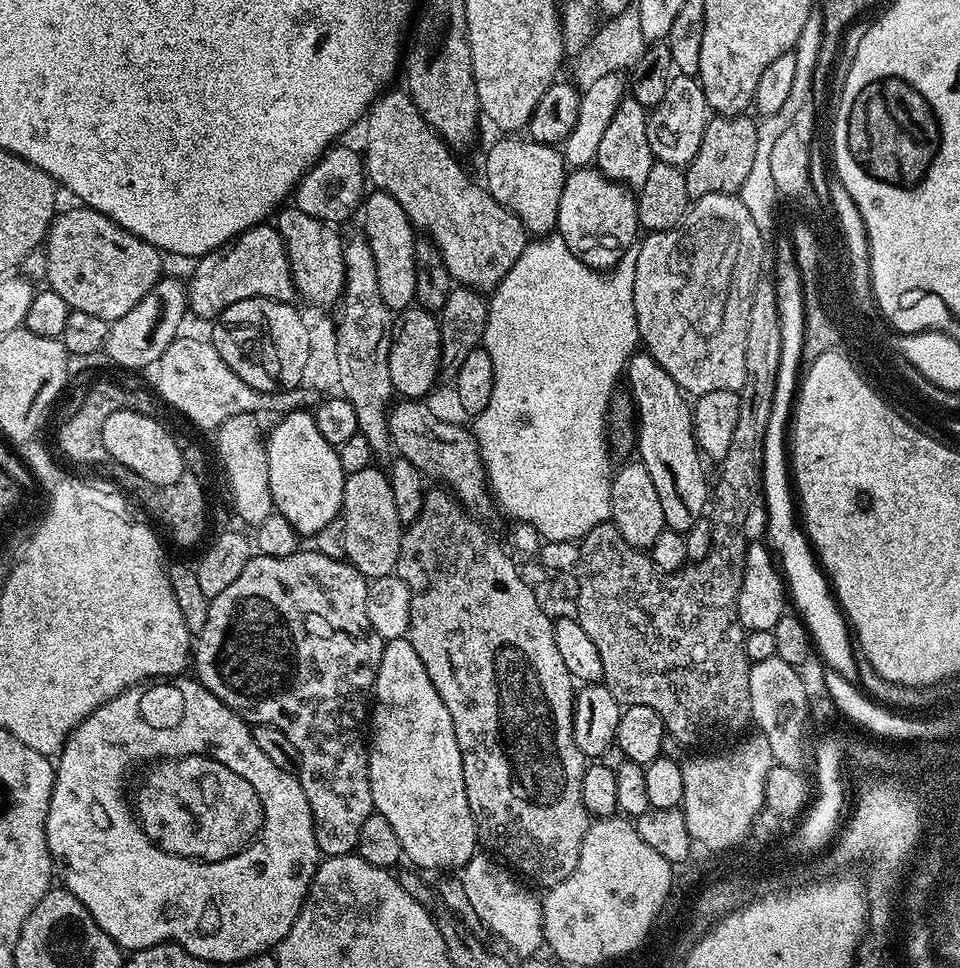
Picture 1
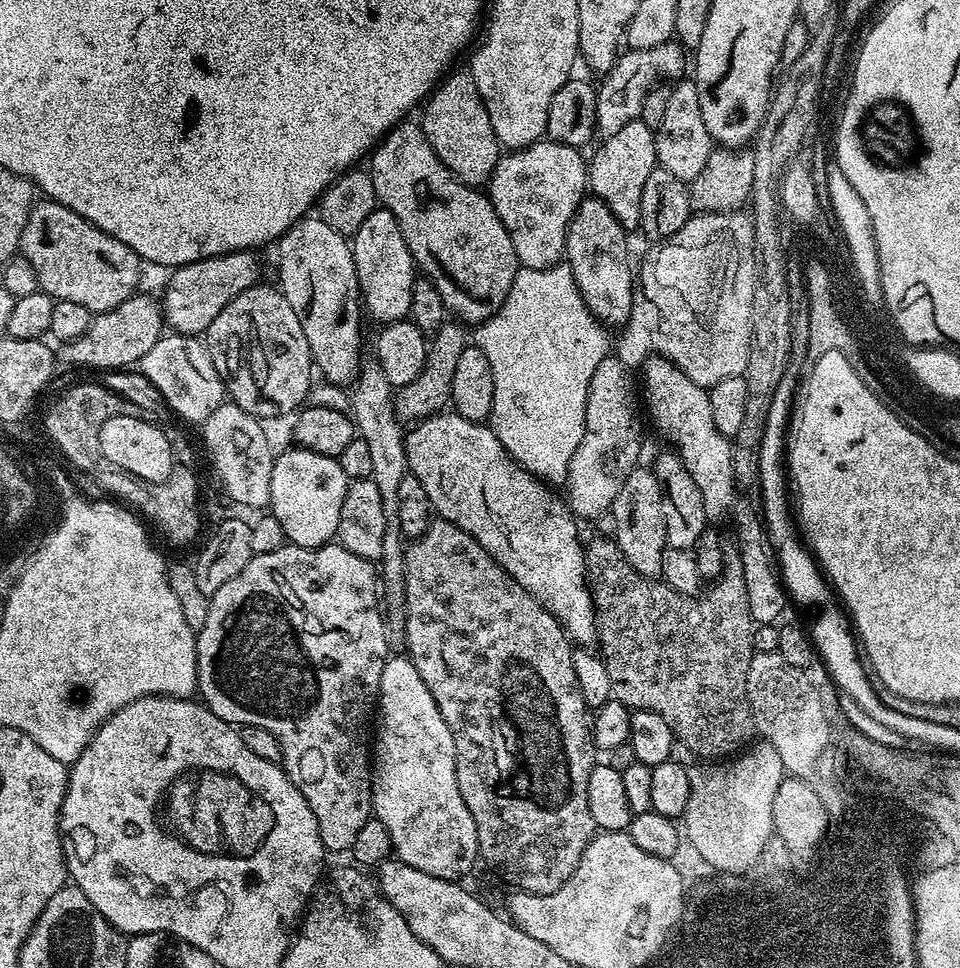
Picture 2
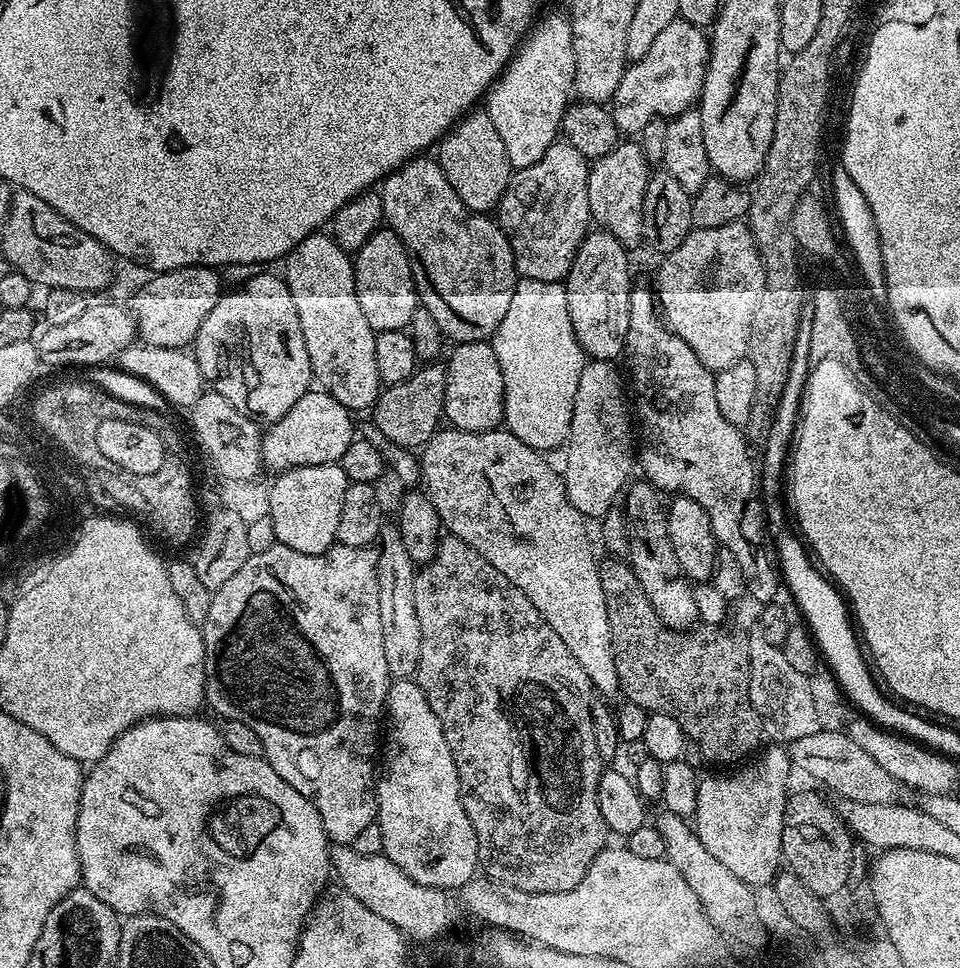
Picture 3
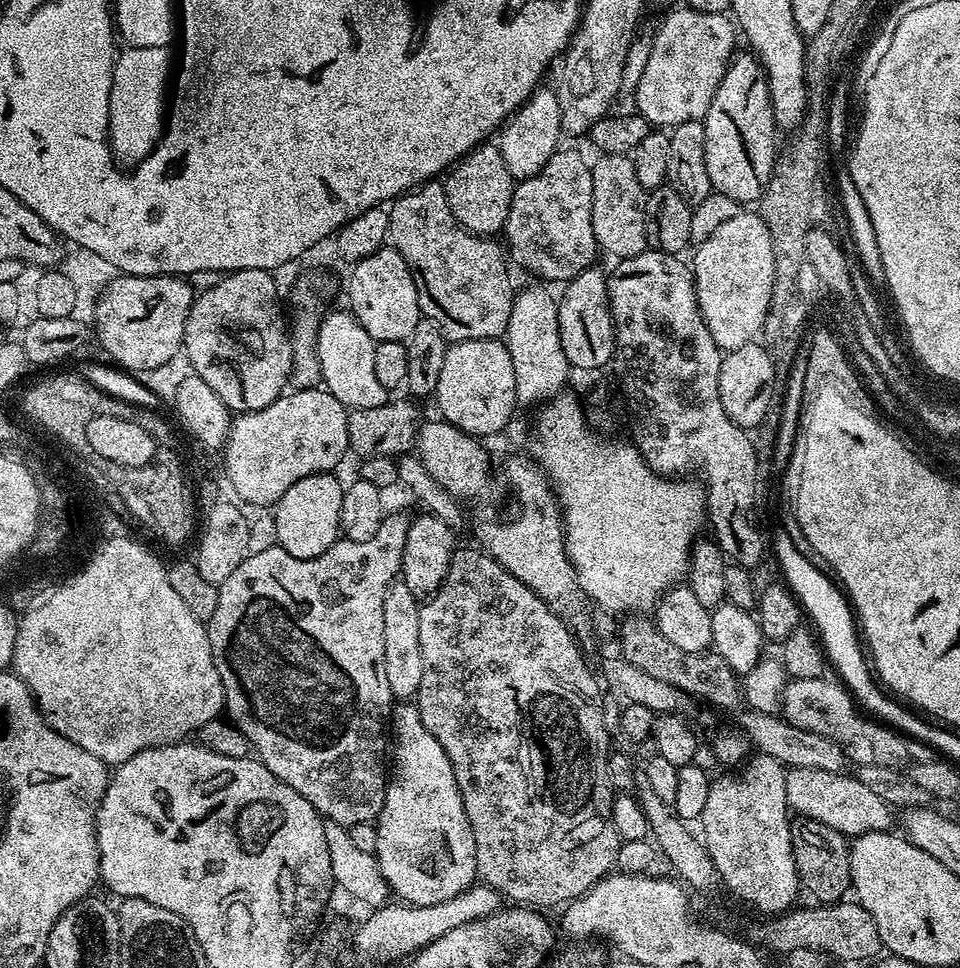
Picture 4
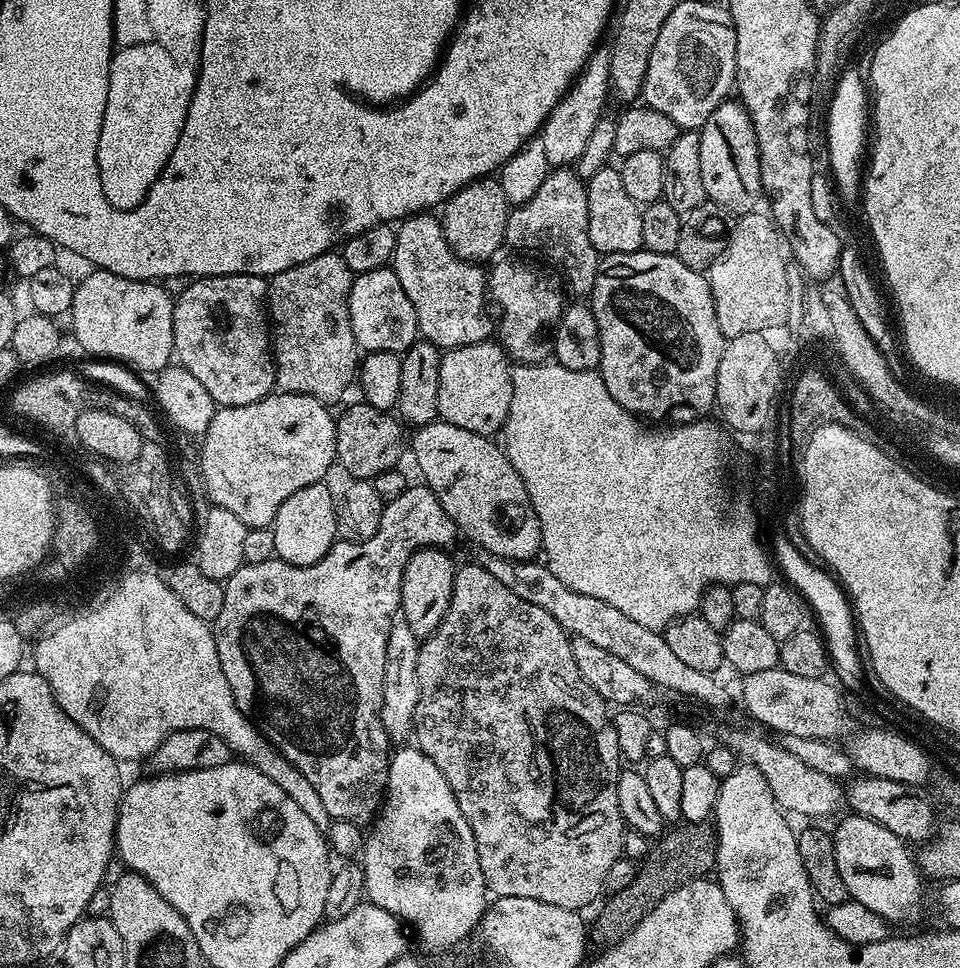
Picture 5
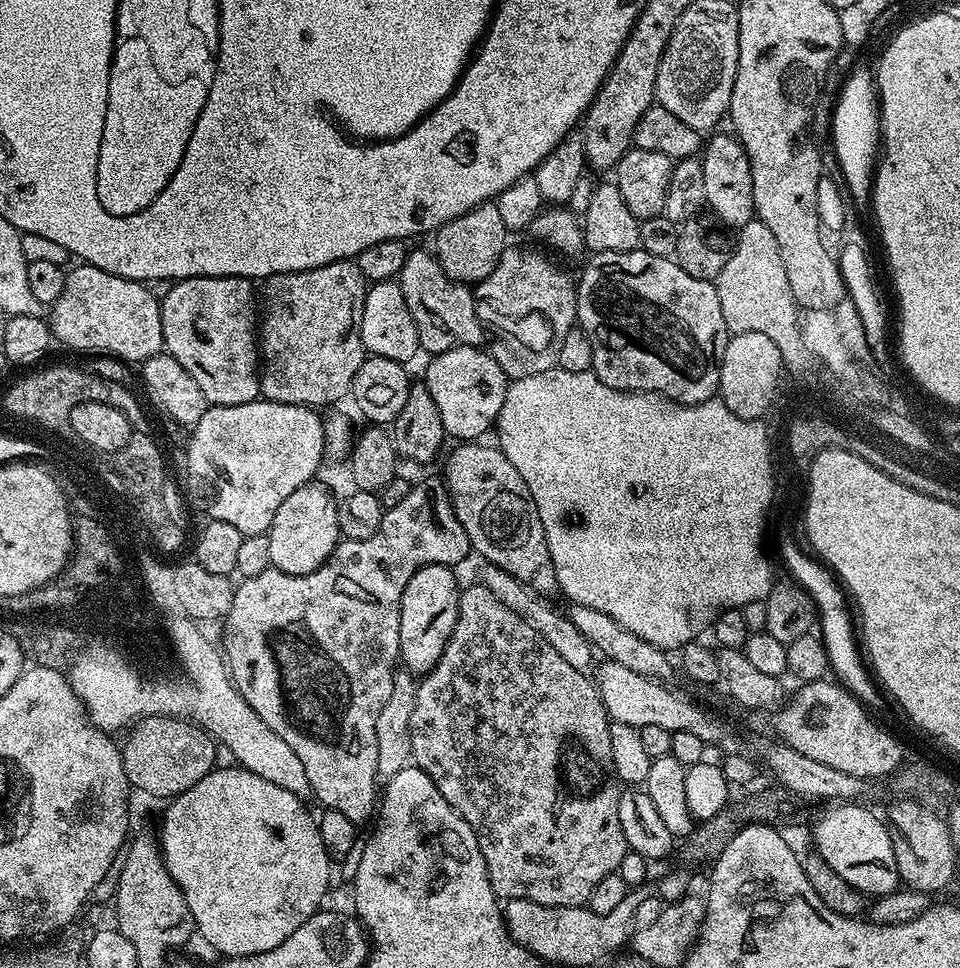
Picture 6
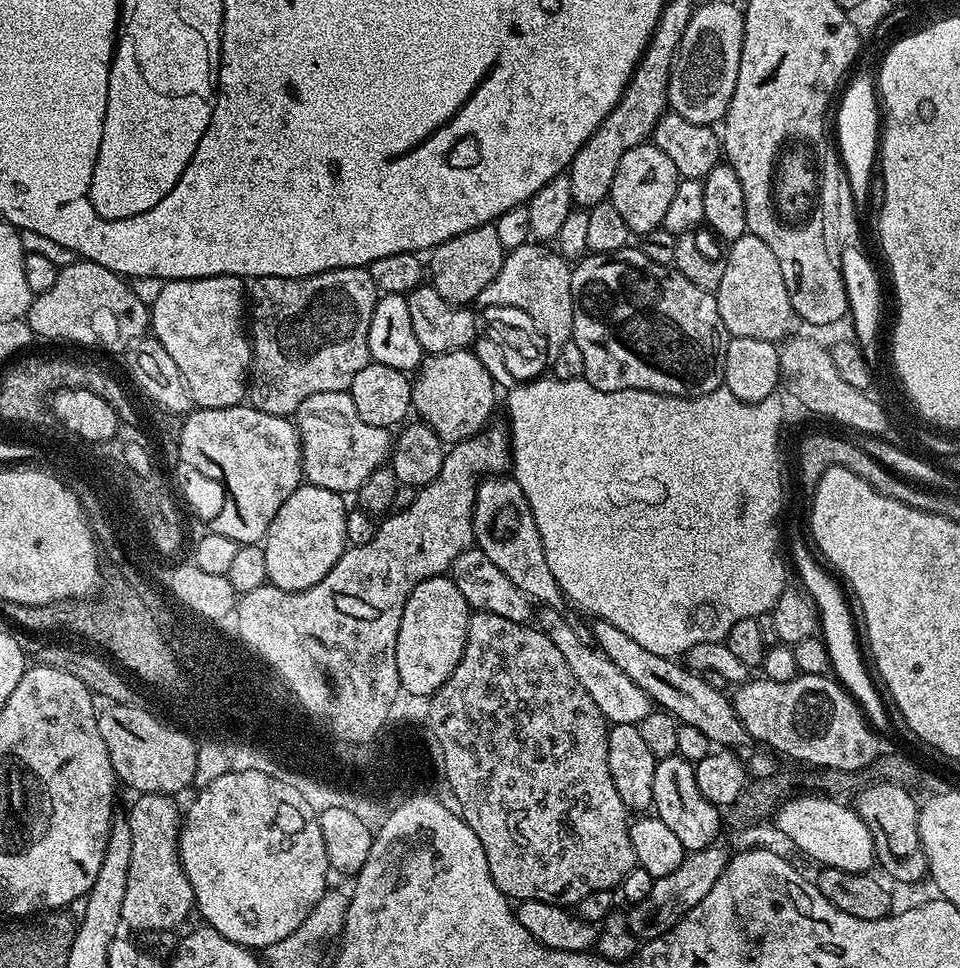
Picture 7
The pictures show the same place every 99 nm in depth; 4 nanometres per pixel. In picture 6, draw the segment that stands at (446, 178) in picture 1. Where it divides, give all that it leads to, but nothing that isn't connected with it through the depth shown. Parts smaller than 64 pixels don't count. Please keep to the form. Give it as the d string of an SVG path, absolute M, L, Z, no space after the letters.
M409 251L398 283L402 298L406 298L406 306L410 306L420 347L425 353L428 351L428 354L435 354L455 348L478 348L485 343L484 328L480 325L479 314L476 313L478 301L473 289L467 284L451 280L431 251Z

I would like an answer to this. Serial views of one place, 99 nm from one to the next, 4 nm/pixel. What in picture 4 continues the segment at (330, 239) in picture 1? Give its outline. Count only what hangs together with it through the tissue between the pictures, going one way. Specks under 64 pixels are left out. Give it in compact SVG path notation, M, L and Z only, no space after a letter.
M332 311L325 313L316 339L316 353L325 391L334 394L334 398L349 410L370 409L386 404L390 398L389 391L378 382L374 371L376 342L349 311Z

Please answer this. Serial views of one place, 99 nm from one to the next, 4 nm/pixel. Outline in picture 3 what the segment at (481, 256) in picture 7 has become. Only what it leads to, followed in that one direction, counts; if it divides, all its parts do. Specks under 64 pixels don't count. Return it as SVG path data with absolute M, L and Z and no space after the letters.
M473 110L461 116L439 141L439 148L438 163L446 174L446 182L454 186L454 194L458 194L460 201L472 212L491 213L500 202L514 169L487 111Z

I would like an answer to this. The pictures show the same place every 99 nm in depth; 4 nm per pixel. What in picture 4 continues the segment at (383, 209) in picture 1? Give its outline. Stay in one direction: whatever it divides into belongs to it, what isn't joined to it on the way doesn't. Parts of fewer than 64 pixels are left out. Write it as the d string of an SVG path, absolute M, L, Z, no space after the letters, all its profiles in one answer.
M391 246L380 248L370 258L362 258L351 265L348 276L348 304L350 313L375 342L408 341L414 334L414 326L422 319L418 306L418 290L406 266L406 258Z

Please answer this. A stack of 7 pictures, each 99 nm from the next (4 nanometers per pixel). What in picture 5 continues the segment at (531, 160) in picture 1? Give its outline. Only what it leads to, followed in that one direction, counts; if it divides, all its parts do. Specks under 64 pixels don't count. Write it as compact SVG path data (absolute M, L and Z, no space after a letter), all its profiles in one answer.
M553 169L534 197L509 211L505 243L510 248L512 246L518 250L530 250L546 256L562 268L565 276L570 280L571 288L576 293L589 295L597 280L602 258L600 253L594 250L594 244L590 240L588 190L585 181L571 169Z

